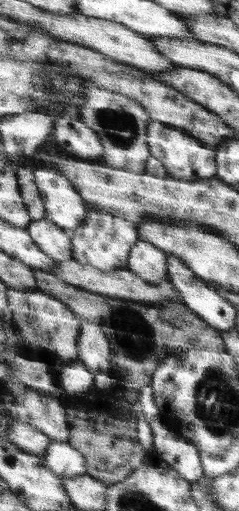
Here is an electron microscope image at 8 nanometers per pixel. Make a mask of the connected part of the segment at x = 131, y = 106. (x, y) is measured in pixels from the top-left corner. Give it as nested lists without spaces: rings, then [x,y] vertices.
[[[89,84],[86,88],[86,98],[78,108],[81,122],[85,122],[99,136],[104,151],[101,158],[105,158],[113,168],[129,168],[133,172],[145,172],[146,163],[151,158],[149,147],[150,116],[146,108],[131,97],[111,92],[109,89],[99,88]]]

